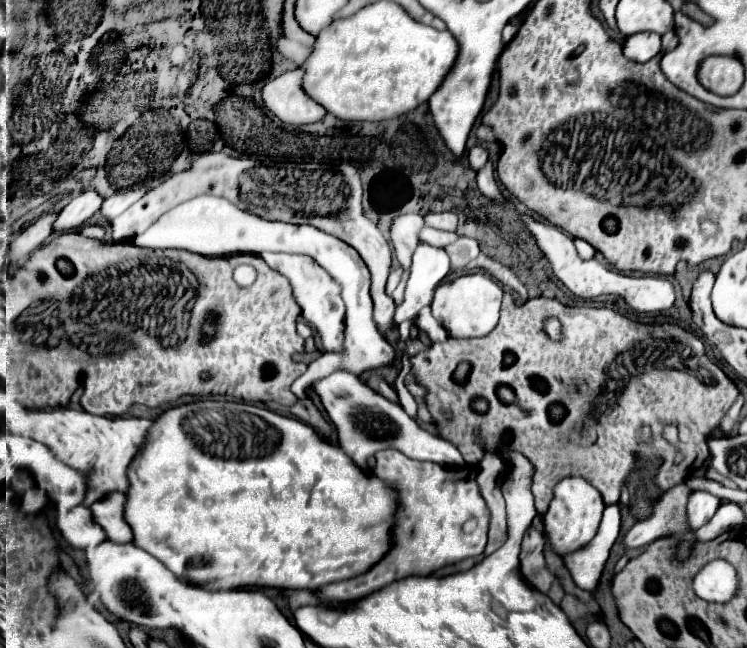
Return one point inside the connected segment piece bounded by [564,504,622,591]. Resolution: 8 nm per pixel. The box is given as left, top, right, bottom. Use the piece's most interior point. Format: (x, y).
(585, 565)

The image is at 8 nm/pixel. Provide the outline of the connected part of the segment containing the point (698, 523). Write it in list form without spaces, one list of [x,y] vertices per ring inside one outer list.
[[[692,491],[688,497],[688,505],[686,505],[686,523],[692,531],[700,529],[702,525],[706,525],[712,515],[716,513],[720,505],[720,499],[710,495],[708,491]]]

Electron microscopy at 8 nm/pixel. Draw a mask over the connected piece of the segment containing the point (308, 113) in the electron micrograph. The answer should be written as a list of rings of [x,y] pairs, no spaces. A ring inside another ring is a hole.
[[[304,69],[286,71],[284,75],[268,81],[262,89],[264,105],[292,127],[316,123],[326,115],[326,109],[322,109],[322,105],[314,103],[312,97],[306,97],[306,91],[302,89],[302,77]]]

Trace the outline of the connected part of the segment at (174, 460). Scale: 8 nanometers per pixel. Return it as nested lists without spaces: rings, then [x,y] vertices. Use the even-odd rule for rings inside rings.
[[[198,401],[182,407],[174,407],[162,413],[152,425],[146,443],[134,457],[130,469],[130,489],[124,509],[124,517],[134,529],[134,545],[162,561],[180,581],[206,587],[210,591],[240,589],[240,587],[276,587],[276,589],[320,589],[328,583],[346,581],[358,573],[366,573],[370,565],[382,561],[382,553],[390,549],[390,525],[394,525],[394,513],[398,509],[398,491],[386,485],[380,477],[374,477],[370,469],[354,465],[354,461],[338,445],[324,441],[310,425],[278,415],[268,409],[260,409],[240,401]],[[268,425],[278,431],[278,443],[268,449]]]

